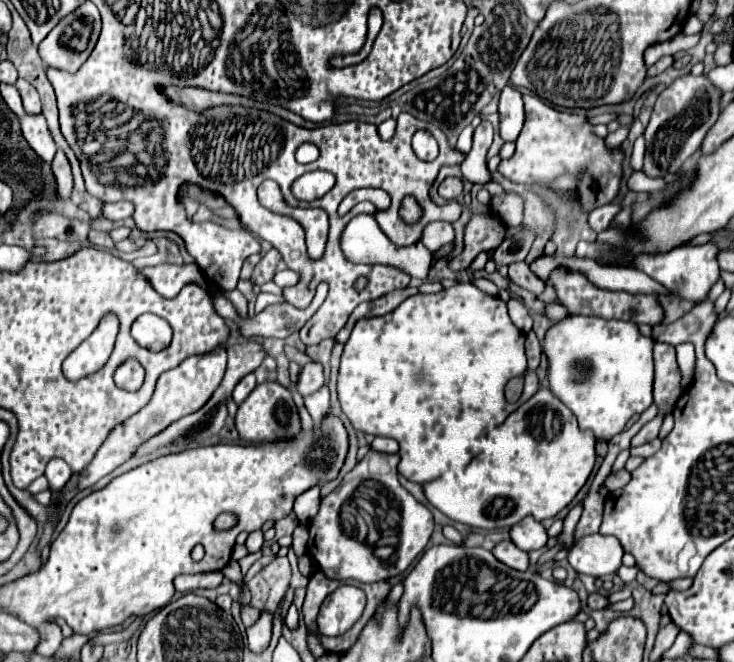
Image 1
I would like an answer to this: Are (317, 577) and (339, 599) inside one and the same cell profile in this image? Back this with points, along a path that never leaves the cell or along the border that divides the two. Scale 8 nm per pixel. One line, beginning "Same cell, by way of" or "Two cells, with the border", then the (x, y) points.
Two cells, with the border (317, 634), (316, 620), (317, 615), (319, 614), (321, 603), (334, 590), (337, 590), (340, 586), (347, 585)

